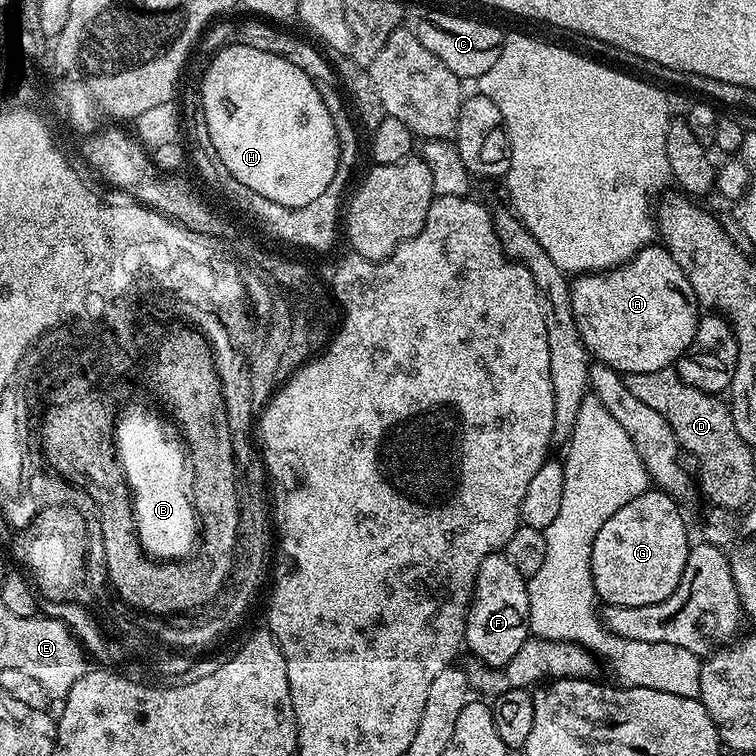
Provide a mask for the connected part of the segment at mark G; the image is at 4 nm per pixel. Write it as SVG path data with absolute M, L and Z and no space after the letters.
M659 490L643 492L610 514L592 547L592 581L597 597L614 607L648 606L674 594L690 547L681 505Z

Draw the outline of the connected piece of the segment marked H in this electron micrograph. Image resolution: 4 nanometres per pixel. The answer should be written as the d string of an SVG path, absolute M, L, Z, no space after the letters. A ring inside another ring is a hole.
M227 44L219 52L211 57L212 61L208 64L208 69L204 72L204 77L200 80L200 104L199 111L204 113L206 130L222 166L237 180L242 182L242 186L250 186L250 190L268 198L278 206L302 207L307 203L314 202L330 182L334 182L334 174L338 170L340 161L340 143L338 134L334 130L334 118L330 118L330 110L326 110L326 102L322 102L322 94L318 94L318 86L306 74L306 70L298 70L294 62L286 62L278 54L270 54L266 50L254 50L254 46L242 46L241 44Z

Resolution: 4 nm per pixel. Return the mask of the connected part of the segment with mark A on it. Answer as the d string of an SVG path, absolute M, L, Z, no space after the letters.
M656 242L646 245L619 268L573 279L568 294L589 357L621 374L673 367L694 342L701 317L682 266Z

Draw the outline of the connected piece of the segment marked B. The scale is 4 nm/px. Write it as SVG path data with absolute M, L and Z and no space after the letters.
M146 405L135 407L134 416L120 418L114 433L116 441L117 463L123 470L124 479L132 495L133 516L136 522L136 532L145 553L153 559L174 562L190 556L199 541L199 517L192 504L191 473L188 454L177 432L177 429L167 420L162 420L159 411Z

